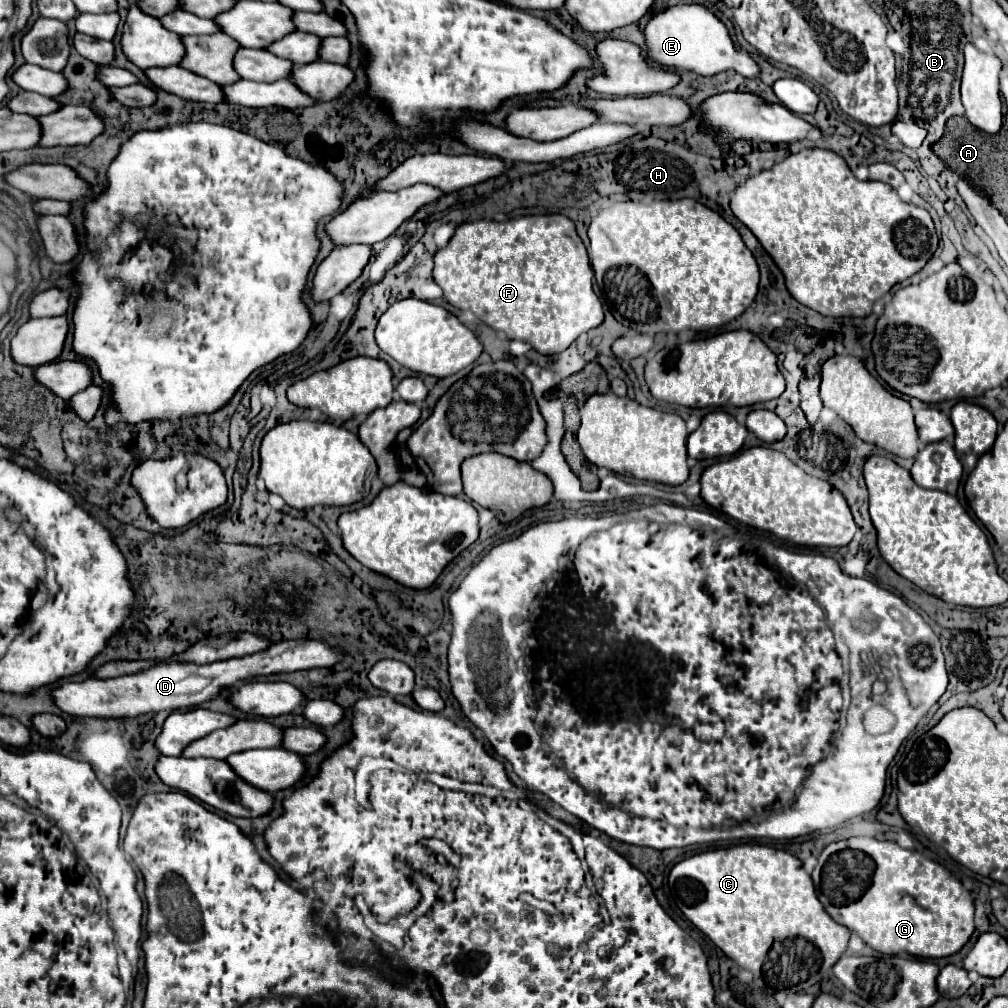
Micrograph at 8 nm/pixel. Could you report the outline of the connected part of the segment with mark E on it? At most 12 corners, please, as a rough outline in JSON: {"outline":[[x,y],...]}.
{"outline":[[700,4],[654,14],[646,58],[664,70],[758,76]]}

